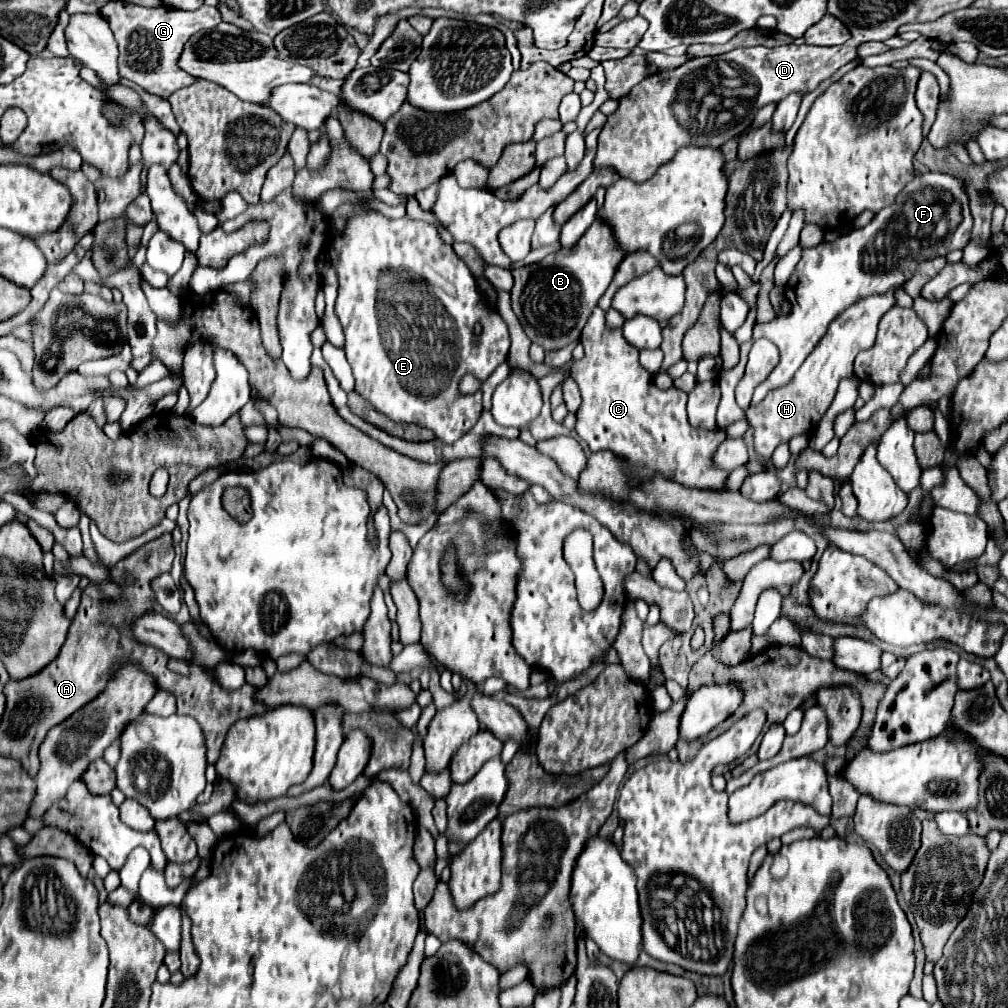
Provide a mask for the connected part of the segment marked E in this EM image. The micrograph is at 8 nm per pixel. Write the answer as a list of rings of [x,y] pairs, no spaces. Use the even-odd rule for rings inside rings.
[[[355,201],[351,205],[355,207],[355,213],[349,215],[341,241],[333,241],[329,253],[331,267],[339,277],[335,313],[344,328],[345,353],[349,365],[353,367],[355,389],[389,419],[427,427],[437,435],[437,439],[451,445],[475,425],[483,411],[481,391],[463,395],[459,393],[459,383],[467,373],[475,375],[479,381],[485,381],[495,371],[495,367],[507,359],[507,325],[501,315],[487,313],[483,309],[483,305],[479,303],[479,289],[469,267],[453,253],[451,245],[443,243],[435,227],[425,221],[413,221],[409,217],[389,219],[383,213],[371,209],[371,201]],[[407,273],[423,277],[425,281],[407,277]],[[477,321],[481,321],[483,325],[483,331],[479,335],[473,331],[473,325]]]

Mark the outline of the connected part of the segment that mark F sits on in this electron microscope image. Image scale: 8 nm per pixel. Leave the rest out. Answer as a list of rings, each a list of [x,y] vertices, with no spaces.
[[[921,173],[899,193],[893,205],[875,213],[869,225],[853,229],[851,233],[837,237],[833,243],[821,241],[815,247],[803,249],[803,257],[785,287],[791,311],[787,315],[777,315],[769,323],[755,323],[753,339],[741,345],[739,363],[733,369],[719,371],[717,383],[721,387],[721,403],[717,411],[717,427],[723,429],[745,419],[745,411],[735,401],[735,387],[745,371],[747,355],[755,339],[765,337],[773,341],[779,349],[781,361],[769,377],[757,385],[751,401],[753,407],[759,405],[769,391],[791,381],[839,313],[855,305],[865,295],[883,295],[893,287],[905,285],[921,261],[947,255],[953,249],[963,249],[971,239],[971,229],[973,217],[963,183],[943,173]]]

